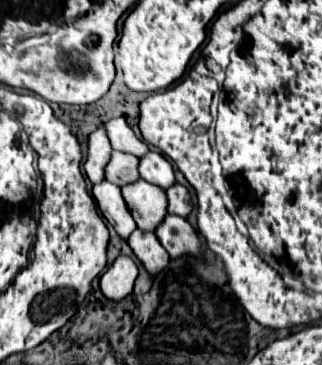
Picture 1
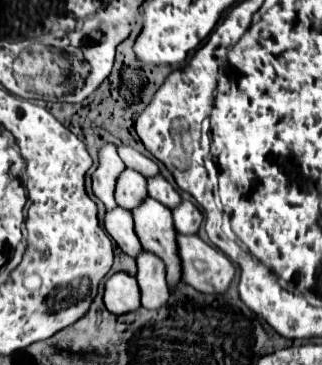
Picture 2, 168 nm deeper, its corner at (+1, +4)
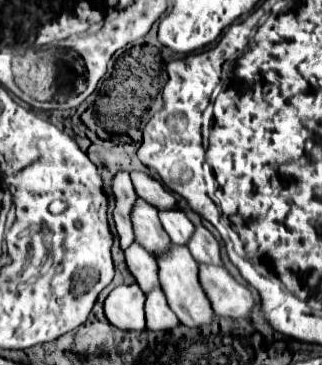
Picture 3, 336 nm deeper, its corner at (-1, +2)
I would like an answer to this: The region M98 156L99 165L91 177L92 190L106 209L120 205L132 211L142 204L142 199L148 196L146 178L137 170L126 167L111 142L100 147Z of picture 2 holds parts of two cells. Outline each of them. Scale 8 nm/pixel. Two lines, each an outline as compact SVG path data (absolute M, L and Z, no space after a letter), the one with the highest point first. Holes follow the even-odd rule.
M105 143L99 149L99 165L93 172L92 190L97 199L105 204L107 210L114 209L117 202L114 199L117 177L126 169L125 163L117 154L116 146Z
M126 167L117 177L114 191L114 199L117 205L132 211L136 205L142 204L142 199L146 199L147 196L146 178L137 170Z

